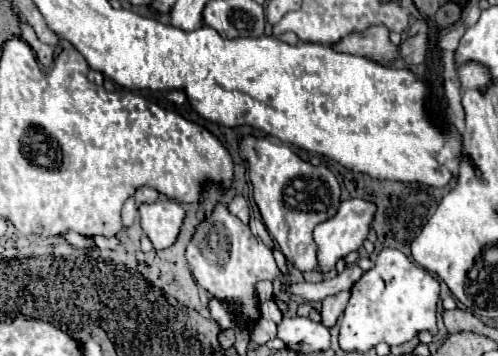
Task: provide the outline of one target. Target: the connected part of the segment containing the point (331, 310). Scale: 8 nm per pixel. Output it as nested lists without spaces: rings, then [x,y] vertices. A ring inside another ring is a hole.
[[[340,292],[340,294],[334,294],[334,296],[328,296],[322,300],[322,310],[320,310],[320,316],[322,316],[322,324],[326,328],[332,328],[336,326],[338,318],[342,316],[346,304],[348,304],[348,298],[350,298],[350,292]]]

